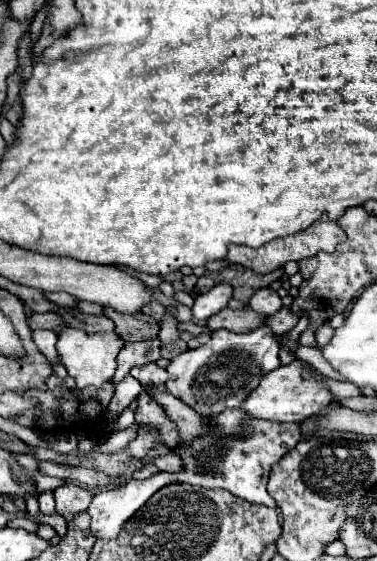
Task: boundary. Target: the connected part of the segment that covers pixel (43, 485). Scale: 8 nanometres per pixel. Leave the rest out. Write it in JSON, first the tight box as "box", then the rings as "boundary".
{"box":[34,472,65,493],"boundary":[[[38,472],[34,474],[34,479],[37,484],[38,493],[54,490],[65,483],[65,480],[50,476],[44,476]]]}

